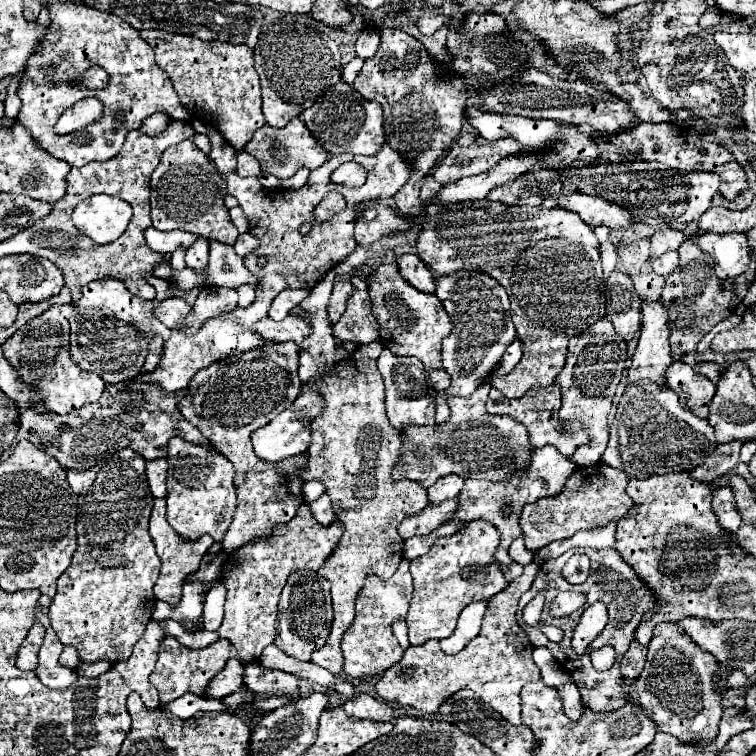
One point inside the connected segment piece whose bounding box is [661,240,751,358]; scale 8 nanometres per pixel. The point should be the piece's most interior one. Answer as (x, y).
(697, 299)

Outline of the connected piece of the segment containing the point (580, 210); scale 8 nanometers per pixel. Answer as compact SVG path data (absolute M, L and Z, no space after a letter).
M573 192L565 196L557 196L555 206L577 212L581 220L587 222L589 226L605 224L609 228L619 228L619 226L629 226L633 222L633 218L629 216L629 210L605 198L599 198L599 196L587 196L587 194Z

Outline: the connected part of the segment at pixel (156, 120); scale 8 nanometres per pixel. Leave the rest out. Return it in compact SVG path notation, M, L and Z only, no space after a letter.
M153 114L151 118L145 118L145 120L143 120L143 124L141 124L139 130L145 132L145 134L149 134L149 136L151 136L151 134L155 136L157 132L161 132L161 130L167 128L167 122L169 122L169 120L165 118L165 114Z

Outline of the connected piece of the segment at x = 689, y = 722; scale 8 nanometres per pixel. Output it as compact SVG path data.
M677 622L657 624L657 628L653 630L653 638L647 646L645 668L639 674L639 678L631 684L627 700L629 702L635 700L637 704L641 704L645 708L647 716L657 724L659 732L673 734L685 744L705 748L717 738L719 720L723 714L721 696L715 692L715 688L711 684L711 678L717 670L719 670L717 660L713 660L713 656L709 656L709 652L701 652L701 648L697 648L697 644L693 644L693 640L689 640L689 636L685 636L685 632L681 632L681 628L677 628Z

